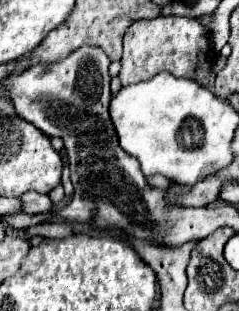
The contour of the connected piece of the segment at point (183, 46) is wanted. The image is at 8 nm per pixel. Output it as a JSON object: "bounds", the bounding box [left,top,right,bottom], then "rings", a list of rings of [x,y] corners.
{"bounds":[120,16,212,86],"rings":[[[158,16],[154,20],[134,20],[124,34],[124,54],[120,68],[122,86],[130,86],[132,82],[150,80],[160,70],[168,70],[172,74],[180,74],[182,78],[194,80],[202,86],[208,86],[212,78],[212,64],[200,64],[212,56],[210,38],[206,28],[198,24],[196,18],[184,16]]]}

